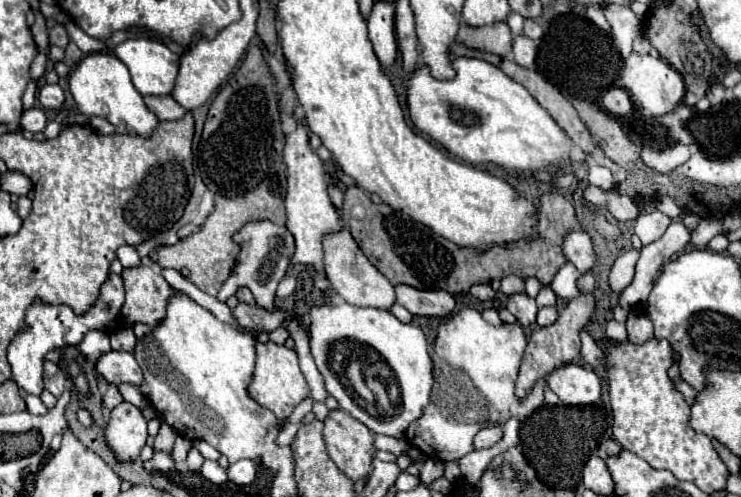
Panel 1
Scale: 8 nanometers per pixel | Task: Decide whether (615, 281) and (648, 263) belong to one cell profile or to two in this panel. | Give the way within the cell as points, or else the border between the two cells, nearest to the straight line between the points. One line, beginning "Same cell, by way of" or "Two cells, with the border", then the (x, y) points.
Two cells, with the border (619, 294), (626, 287), (628, 287), (628, 285), (630, 285), (632, 279), (634, 278), (635, 266), (638, 262), (638, 259), (640, 258), (641, 249)

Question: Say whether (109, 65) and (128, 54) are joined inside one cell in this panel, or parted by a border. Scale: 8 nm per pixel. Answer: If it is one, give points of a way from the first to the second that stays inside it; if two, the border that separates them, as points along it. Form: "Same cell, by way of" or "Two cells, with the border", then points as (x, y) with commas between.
Two cells, with the border (114, 55), (128, 67), (132, 83), (144, 96)

